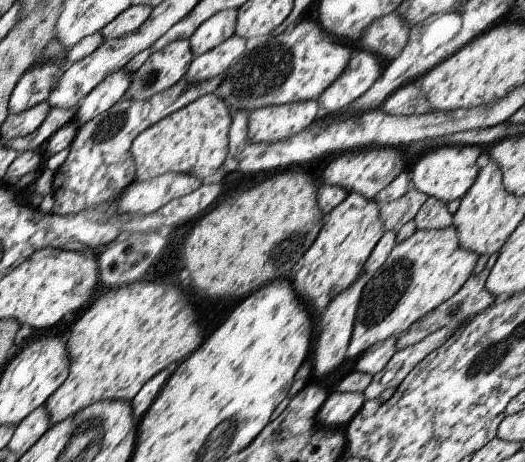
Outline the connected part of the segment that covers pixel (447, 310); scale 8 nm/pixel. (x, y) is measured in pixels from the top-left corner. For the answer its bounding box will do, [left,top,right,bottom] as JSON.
[396,268,496,351]

